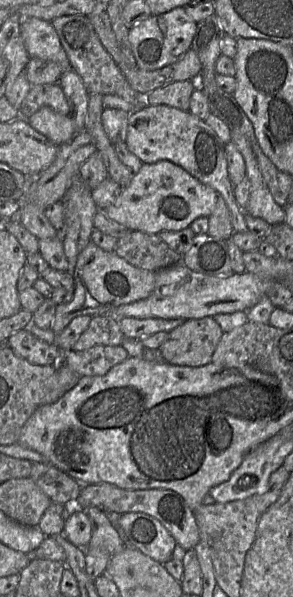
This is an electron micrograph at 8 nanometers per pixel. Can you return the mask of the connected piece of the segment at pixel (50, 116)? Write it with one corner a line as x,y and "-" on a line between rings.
47,106
40,108
26,121
57,146
70,142
78,133
70,115
59,114

